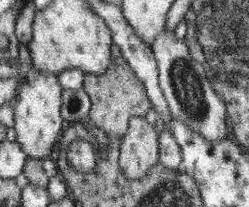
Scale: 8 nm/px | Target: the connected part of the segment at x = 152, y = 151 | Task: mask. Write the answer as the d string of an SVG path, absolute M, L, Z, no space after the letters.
M132 117L129 131L120 145L119 164L128 178L144 178L160 162L160 138L145 117Z

